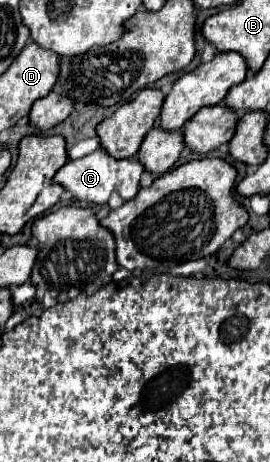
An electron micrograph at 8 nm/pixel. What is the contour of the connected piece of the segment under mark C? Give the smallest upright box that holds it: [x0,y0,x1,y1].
[53,150,143,204]

